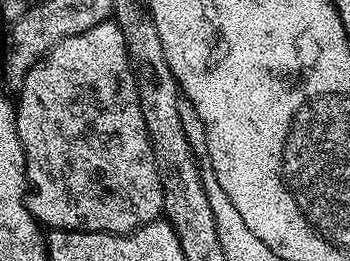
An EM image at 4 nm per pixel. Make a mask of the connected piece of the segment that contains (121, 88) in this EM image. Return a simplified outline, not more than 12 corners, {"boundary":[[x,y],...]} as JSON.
{"boundary":[[123,30],[63,38],[16,97],[29,212],[128,234],[165,191]]}

